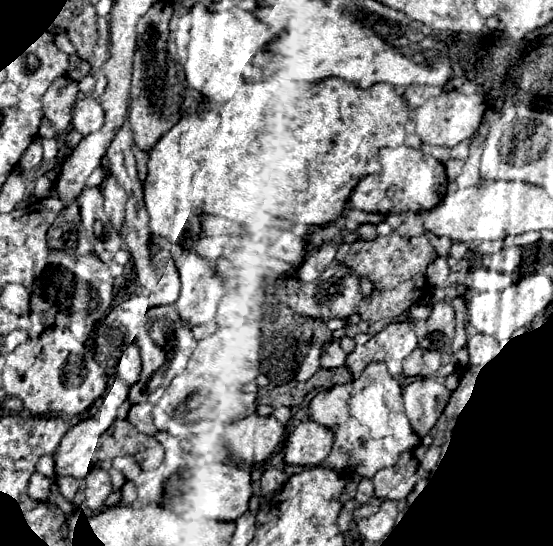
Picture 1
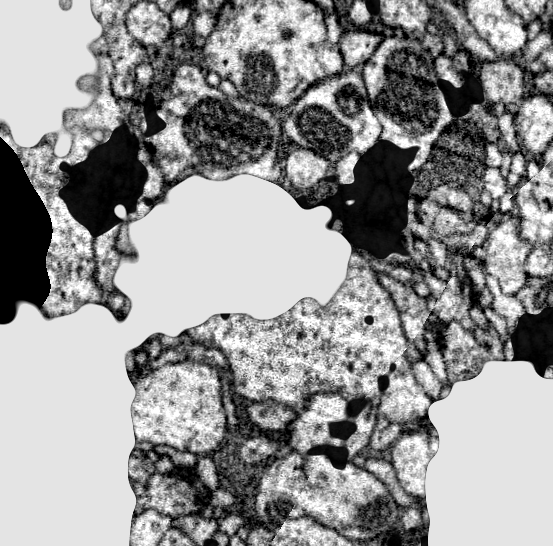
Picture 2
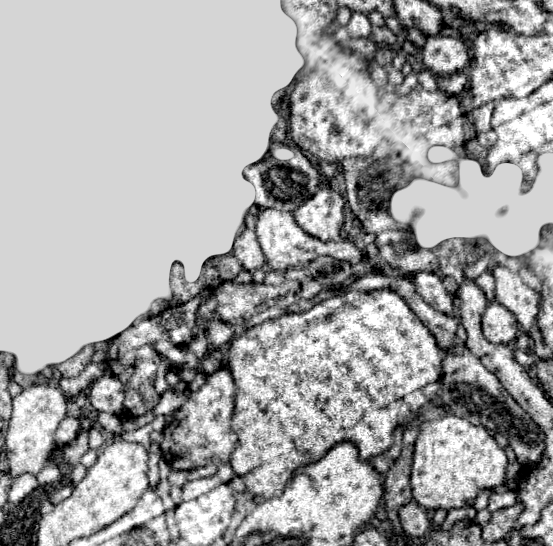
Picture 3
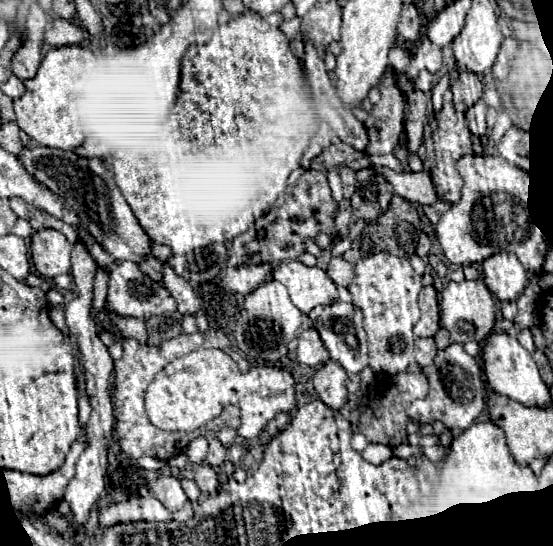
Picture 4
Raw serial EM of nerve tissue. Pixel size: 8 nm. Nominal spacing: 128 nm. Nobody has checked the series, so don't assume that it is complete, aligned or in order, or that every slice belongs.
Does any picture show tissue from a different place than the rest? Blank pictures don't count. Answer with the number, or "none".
none

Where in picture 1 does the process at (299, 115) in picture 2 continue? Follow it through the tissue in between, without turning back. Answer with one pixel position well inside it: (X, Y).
(166, 341)

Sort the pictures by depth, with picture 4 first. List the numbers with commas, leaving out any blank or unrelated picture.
4, 1, 3, 2

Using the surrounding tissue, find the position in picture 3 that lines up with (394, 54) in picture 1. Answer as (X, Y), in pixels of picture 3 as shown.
(294, 521)

